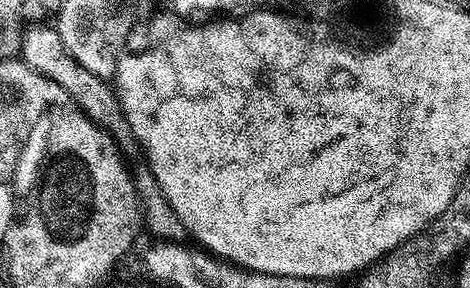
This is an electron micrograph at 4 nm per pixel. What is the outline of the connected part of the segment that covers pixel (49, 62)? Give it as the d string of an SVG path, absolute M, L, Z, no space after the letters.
M33 22L26 27L29 29L21 36L20 60L31 70L51 78L51 82L59 82L59 86L63 86L63 90L71 94L71 98L96 124L111 133L122 149L129 150L129 147L134 147L133 131L123 114L121 99L118 98L114 85L108 79L97 77L89 70L83 70L83 66L74 62L63 46L56 27L49 25L48 28L47 25L45 22Z

